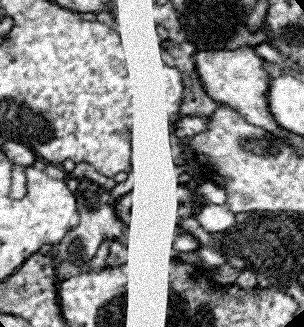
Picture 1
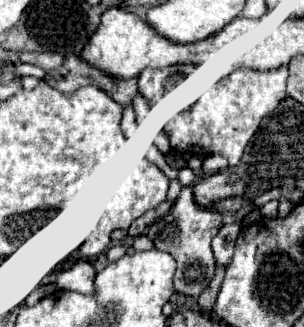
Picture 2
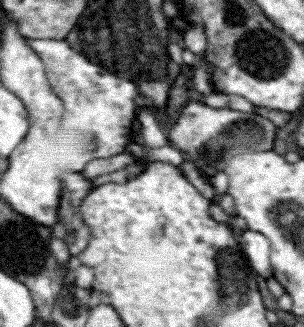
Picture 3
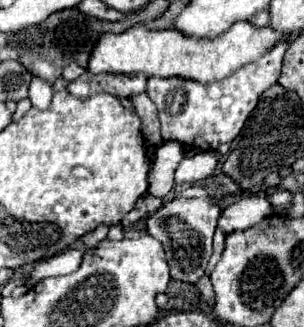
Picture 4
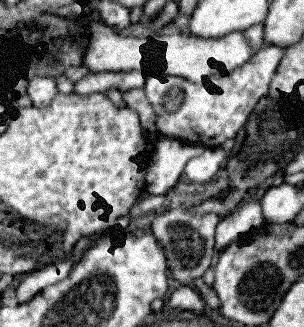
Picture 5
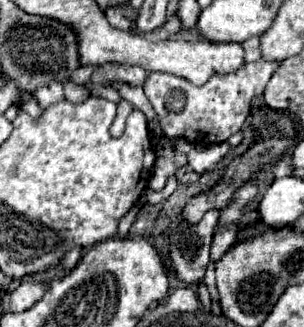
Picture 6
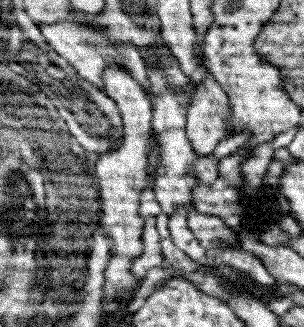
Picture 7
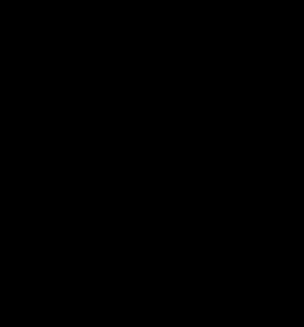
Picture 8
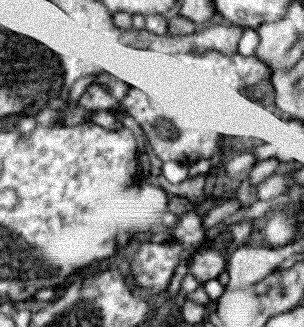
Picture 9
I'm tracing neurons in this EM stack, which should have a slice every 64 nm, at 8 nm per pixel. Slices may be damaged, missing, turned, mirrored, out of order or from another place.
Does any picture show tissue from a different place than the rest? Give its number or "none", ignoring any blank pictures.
7

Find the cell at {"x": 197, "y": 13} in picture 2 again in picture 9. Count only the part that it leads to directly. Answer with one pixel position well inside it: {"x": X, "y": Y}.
{"x": 247, "y": 2}

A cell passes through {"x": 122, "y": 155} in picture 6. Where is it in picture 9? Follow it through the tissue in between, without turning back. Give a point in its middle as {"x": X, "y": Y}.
{"x": 72, "y": 177}

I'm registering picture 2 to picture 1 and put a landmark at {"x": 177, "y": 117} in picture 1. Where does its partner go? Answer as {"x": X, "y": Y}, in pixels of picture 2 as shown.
{"x": 124, "y": 121}

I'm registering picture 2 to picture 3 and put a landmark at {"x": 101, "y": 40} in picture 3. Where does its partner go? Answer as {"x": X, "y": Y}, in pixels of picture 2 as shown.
{"x": 284, "y": 129}

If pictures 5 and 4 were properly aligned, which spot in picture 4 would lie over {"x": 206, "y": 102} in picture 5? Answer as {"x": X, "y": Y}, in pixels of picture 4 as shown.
{"x": 207, "y": 107}

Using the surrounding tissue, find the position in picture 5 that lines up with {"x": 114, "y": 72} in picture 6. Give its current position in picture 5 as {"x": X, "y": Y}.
{"x": 111, "y": 74}

